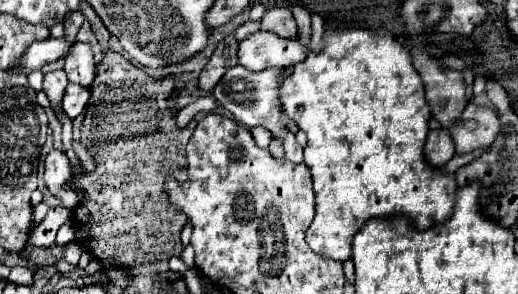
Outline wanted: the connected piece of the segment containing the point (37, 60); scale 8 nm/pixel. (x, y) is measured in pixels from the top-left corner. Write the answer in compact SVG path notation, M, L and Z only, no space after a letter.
M47 38L41 42L33 42L17 66L29 74L29 72L39 70L41 66L45 66L49 62L67 58L71 54L73 46L75 46L75 42L69 42L67 38Z

